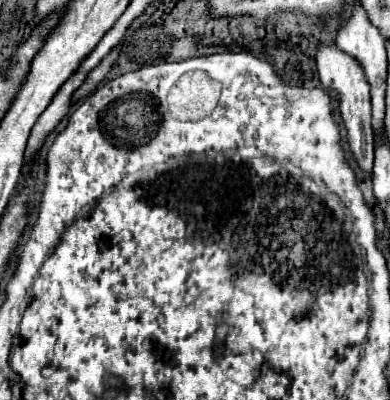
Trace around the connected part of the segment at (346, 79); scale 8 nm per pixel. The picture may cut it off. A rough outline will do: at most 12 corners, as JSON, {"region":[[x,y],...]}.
{"region":[[318,47],[320,83],[338,93],[354,161],[372,173],[370,87],[358,61]]}

